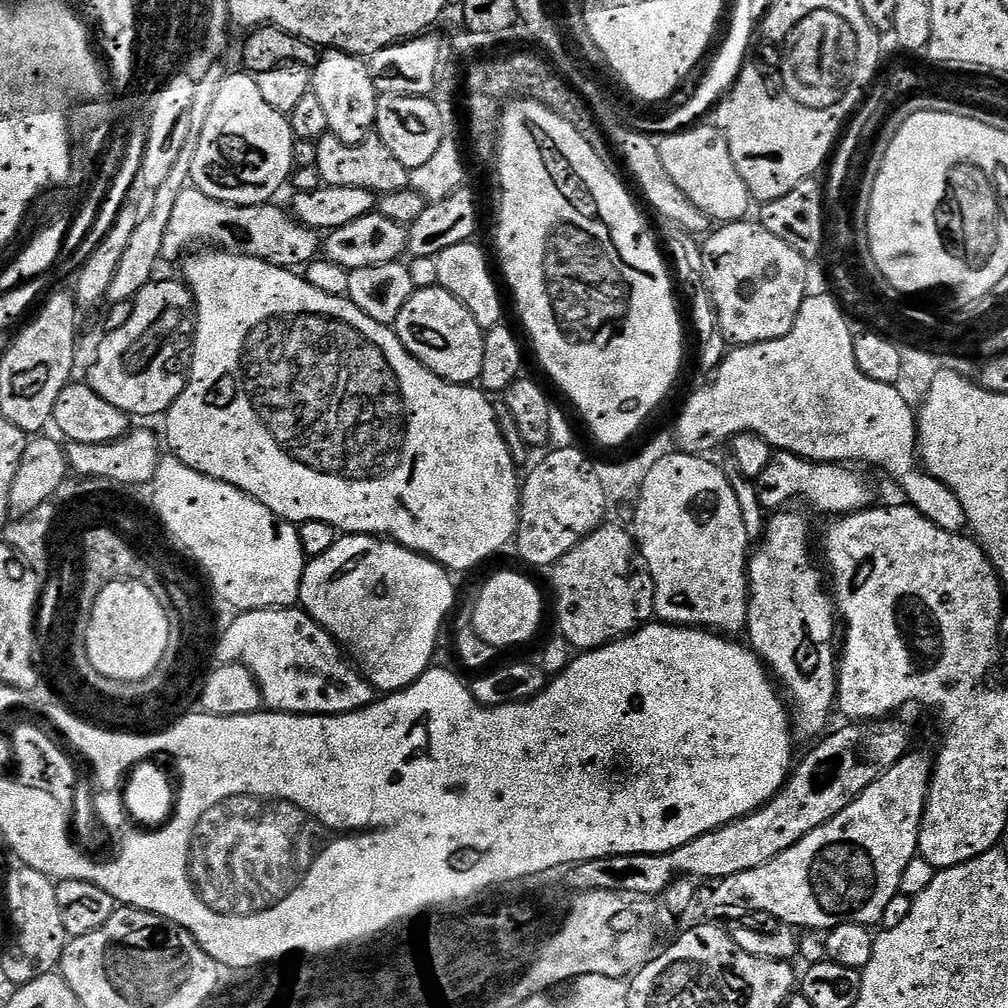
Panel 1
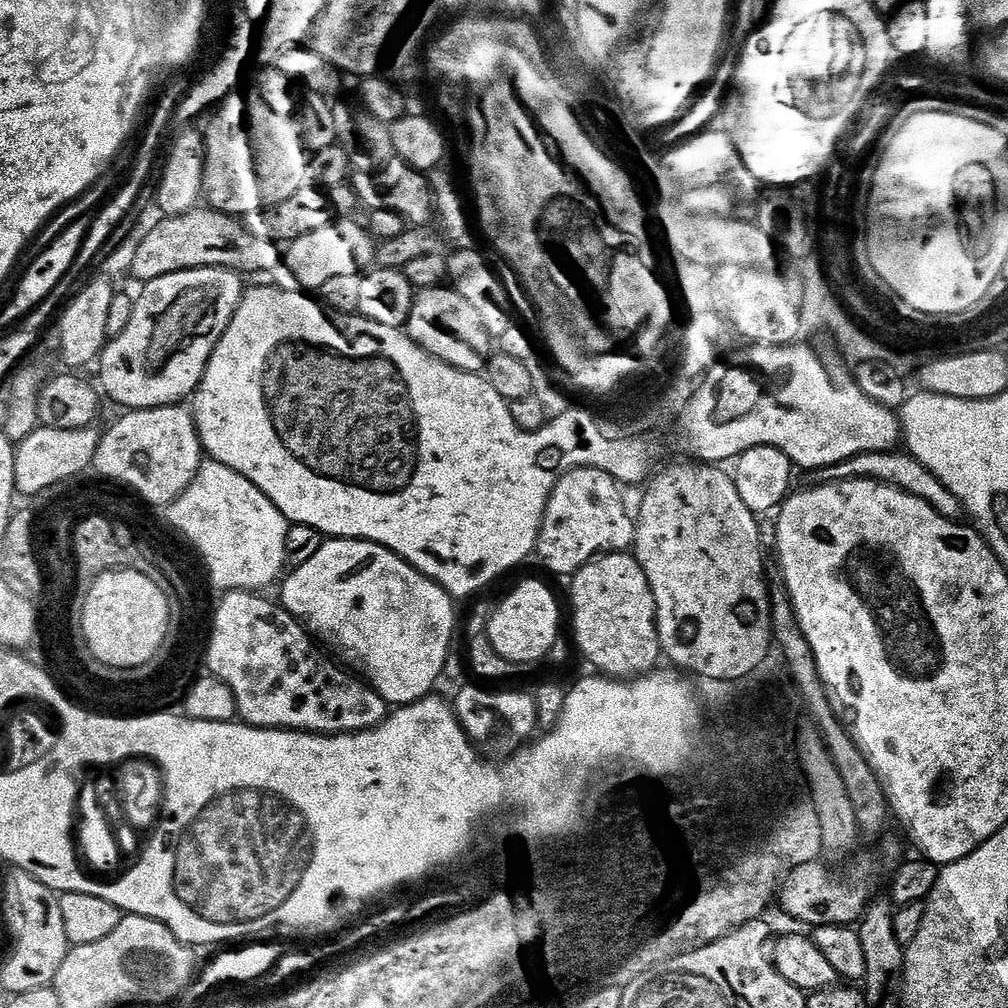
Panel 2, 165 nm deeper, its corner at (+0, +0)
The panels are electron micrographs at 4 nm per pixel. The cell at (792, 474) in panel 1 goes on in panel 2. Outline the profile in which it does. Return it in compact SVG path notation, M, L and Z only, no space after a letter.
M904 450L858 454L841 464L819 469L815 476L816 484L833 484L839 480L873 480L879 484L894 486L914 498L922 498L930 507L938 510L940 516L956 518L962 512L960 499L950 490L946 490L946 486L942 486L942 482L938 482L938 478L934 478L934 474L930 474L930 470L926 470L926 466L922 466L922 462L918 462Z

